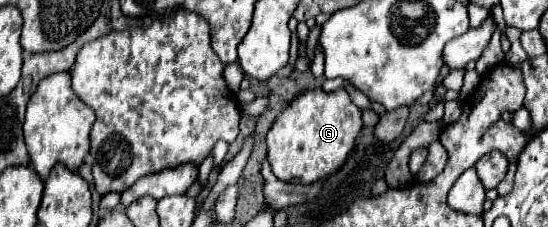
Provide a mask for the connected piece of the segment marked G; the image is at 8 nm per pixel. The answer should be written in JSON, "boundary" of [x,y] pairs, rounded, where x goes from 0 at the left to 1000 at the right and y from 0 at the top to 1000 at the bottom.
{"boundary":[[[560,396],[535,432],[487,581],[487,705],[516,802],[571,811],[622,740],[659,573],[659,485],[630,396]]]}

